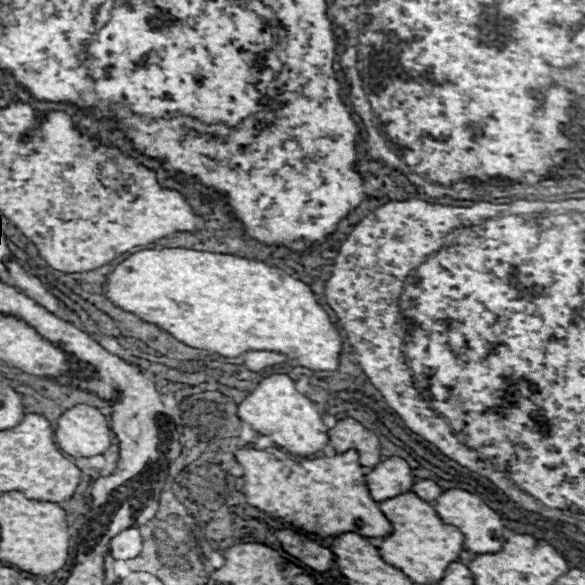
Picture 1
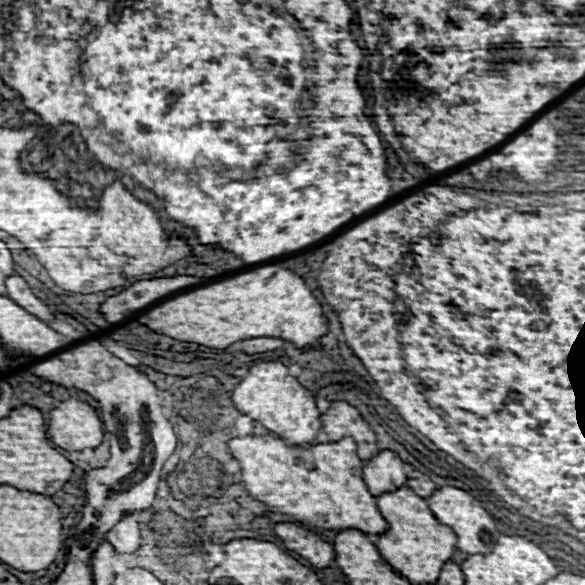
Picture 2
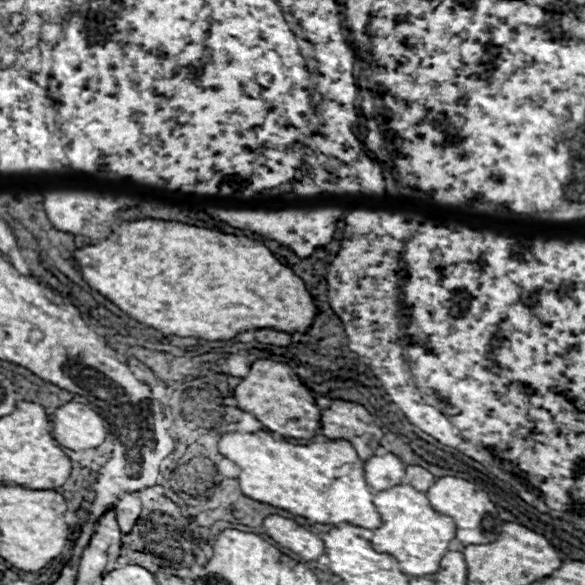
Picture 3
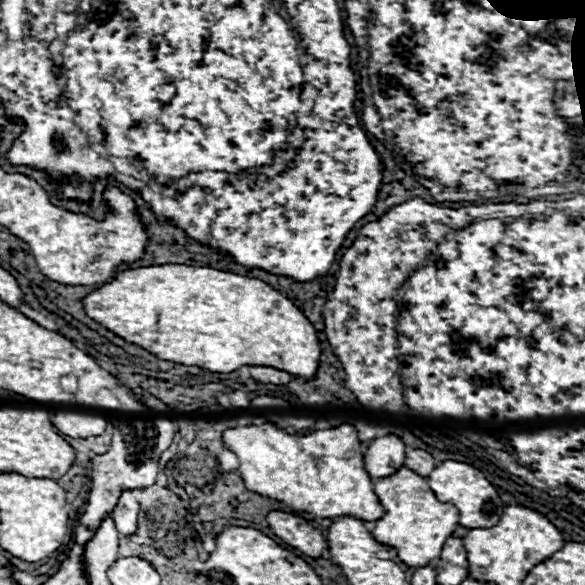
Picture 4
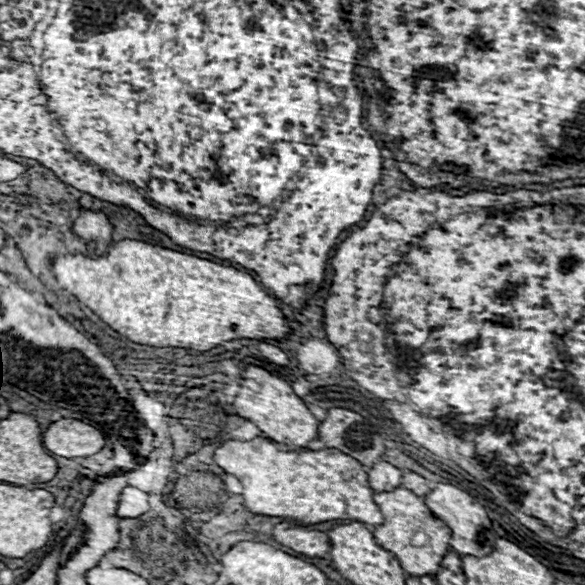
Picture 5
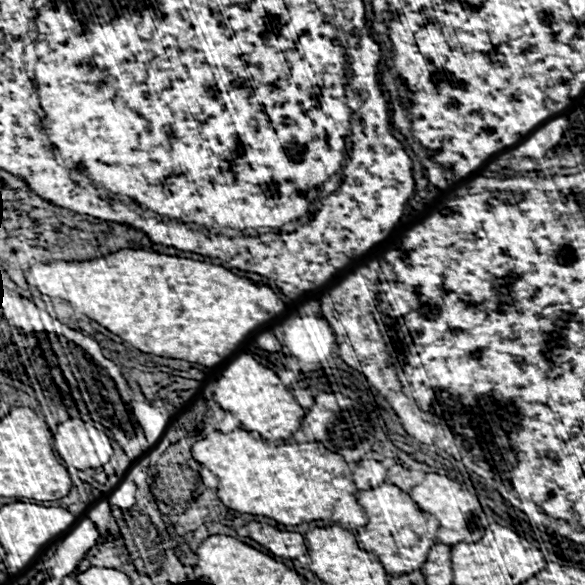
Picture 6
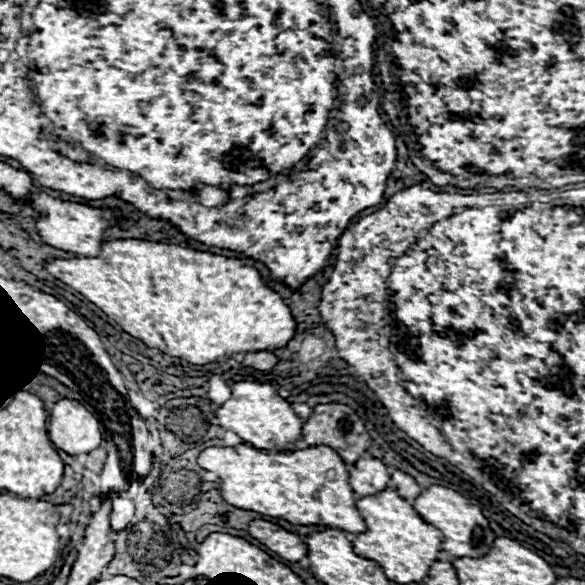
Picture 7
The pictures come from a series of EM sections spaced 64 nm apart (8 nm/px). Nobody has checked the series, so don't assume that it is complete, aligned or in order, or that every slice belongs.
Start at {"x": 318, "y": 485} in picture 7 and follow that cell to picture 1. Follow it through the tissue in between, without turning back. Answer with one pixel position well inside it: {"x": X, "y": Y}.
{"x": 328, "y": 496}

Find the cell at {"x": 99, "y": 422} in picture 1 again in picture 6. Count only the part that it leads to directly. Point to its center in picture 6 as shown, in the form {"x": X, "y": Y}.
{"x": 79, "y": 445}

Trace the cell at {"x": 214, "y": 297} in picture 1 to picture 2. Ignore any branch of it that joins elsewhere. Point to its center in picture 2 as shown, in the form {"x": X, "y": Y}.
{"x": 211, "y": 300}

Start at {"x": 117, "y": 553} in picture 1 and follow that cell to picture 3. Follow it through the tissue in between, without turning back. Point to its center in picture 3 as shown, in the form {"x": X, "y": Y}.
{"x": 128, "y": 510}

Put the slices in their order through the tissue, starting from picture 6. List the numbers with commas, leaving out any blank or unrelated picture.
6, 5, 7, 3, 4, 2, 1

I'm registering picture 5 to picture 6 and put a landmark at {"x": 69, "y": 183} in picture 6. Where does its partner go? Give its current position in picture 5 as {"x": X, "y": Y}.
{"x": 73, "y": 169}

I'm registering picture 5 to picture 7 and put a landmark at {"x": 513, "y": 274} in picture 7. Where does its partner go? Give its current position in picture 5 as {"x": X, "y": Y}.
{"x": 517, "y": 277}

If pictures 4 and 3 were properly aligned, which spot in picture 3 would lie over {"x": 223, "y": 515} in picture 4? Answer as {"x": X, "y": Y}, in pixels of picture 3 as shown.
{"x": 224, "y": 521}

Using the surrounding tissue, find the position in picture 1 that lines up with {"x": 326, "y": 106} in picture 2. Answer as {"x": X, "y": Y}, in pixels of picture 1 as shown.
{"x": 310, "y": 94}

